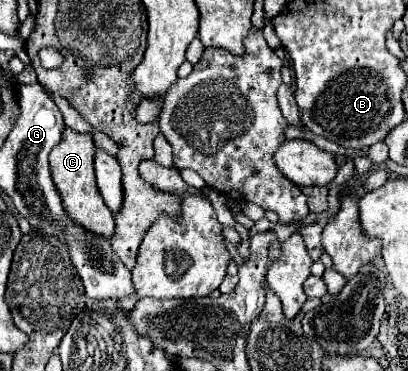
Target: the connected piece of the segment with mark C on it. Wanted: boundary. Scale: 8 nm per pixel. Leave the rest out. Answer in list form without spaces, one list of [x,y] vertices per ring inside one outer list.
[[[66,127],[62,141],[50,151],[50,173],[52,181],[60,193],[66,215],[84,231],[90,231],[98,237],[110,239],[114,235],[114,215],[102,201],[94,179],[94,141],[90,133],[76,133]]]

